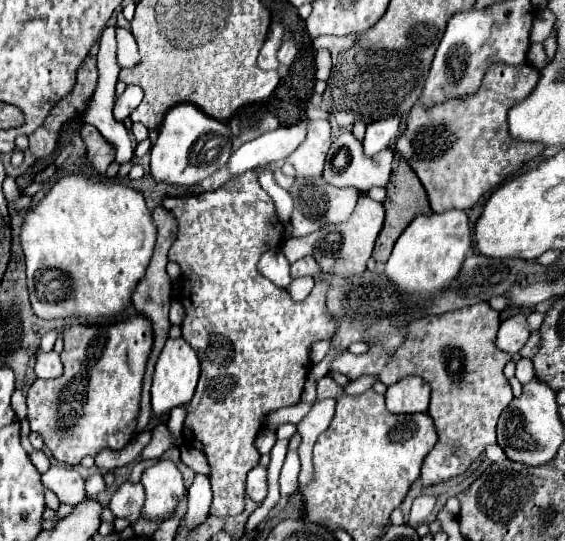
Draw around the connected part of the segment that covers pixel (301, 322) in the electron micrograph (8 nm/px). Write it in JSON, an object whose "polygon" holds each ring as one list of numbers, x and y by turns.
{"polygon":[[247,172,247,176,243,180,239,180,239,184,235,184,235,188,227,188,227,186,221,186,213,192,203,192,199,196,189,196,189,198,165,198,163,200,163,208,169,210,177,224,179,224,179,232,177,232,177,238,169,250,169,260,171,262,177,262,183,270,183,276,181,276,181,288,179,288,179,296,177,300,183,304,185,308,185,320,183,320,183,338,191,344,191,348,197,352,199,360,201,360,201,378,199,378,199,384,197,384,197,390,195,390,195,396,193,400,187,404,187,418,185,418,185,424,183,424,183,438,185,438,185,446,191,446,191,448,197,448,201,450,207,460,209,460,209,466,211,466,211,488,213,488,213,504,211,504,211,514,213,516,237,516,243,512,243,498,245,498,245,476,251,468,255,468,255,464,259,462,259,452,255,448,255,436,263,430,265,426,265,418,283,408,283,406,293,406,301,400,301,394,303,394,303,386,305,386,305,380,307,380,307,374,311,370,311,344,315,340,329,340,335,336,335,330,337,330,337,322,335,318,327,312,327,292,331,288,331,282,329,280,317,280,315,282,315,288,311,290,311,294,303,300,303,302,295,302,291,298,291,294,287,292,287,288,279,288,275,286,271,280,267,280,259,270,257,270,257,262,259,258,267,252,267,250,275,250,283,244,285,240,285,228,283,224,279,222,277,218,277,212,275,212,275,202,273,198,263,192,263,188,259,186,259,180,257,180,257,172]]}

